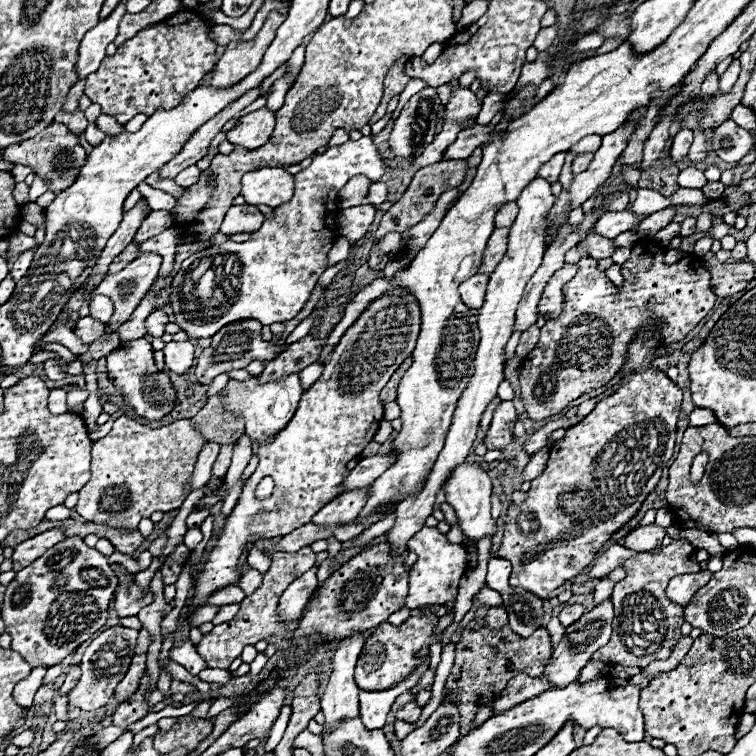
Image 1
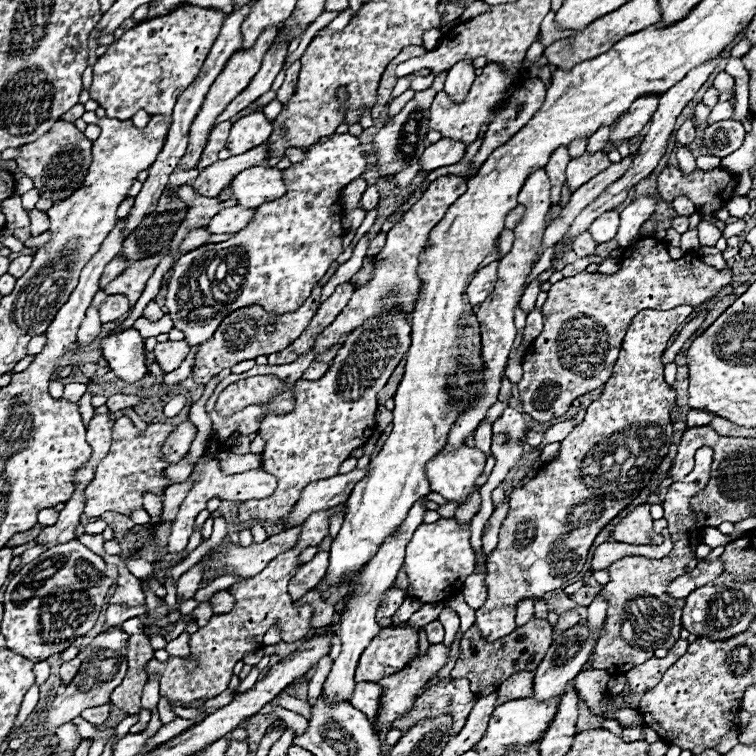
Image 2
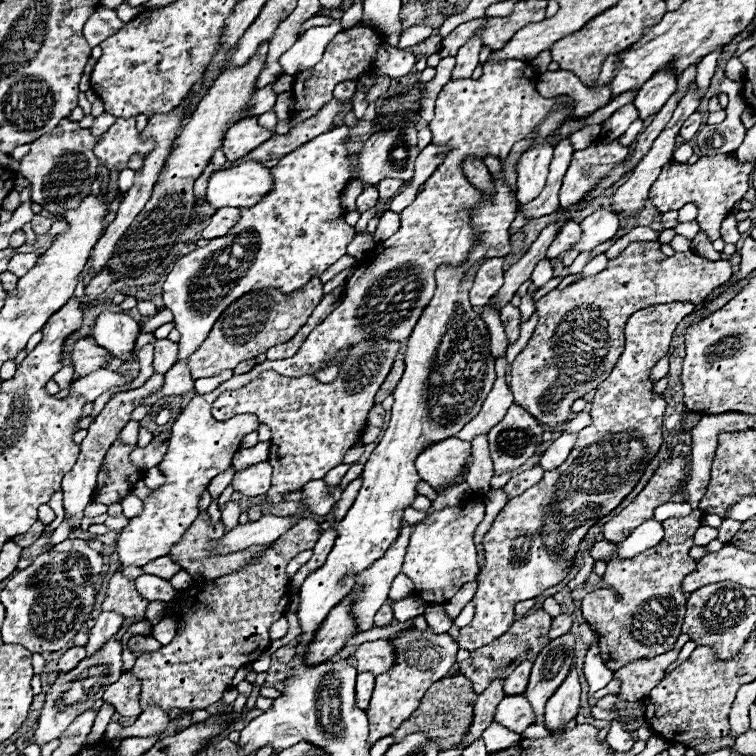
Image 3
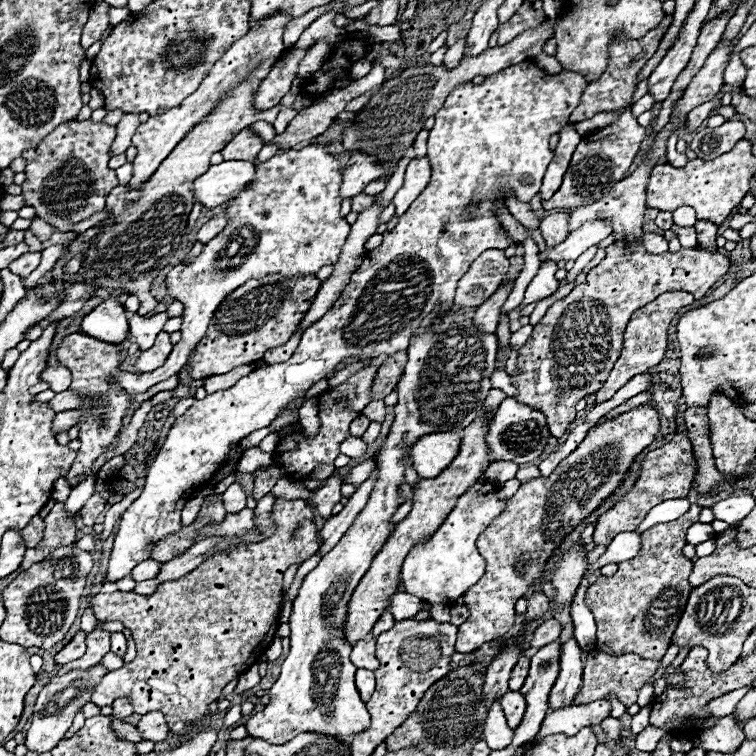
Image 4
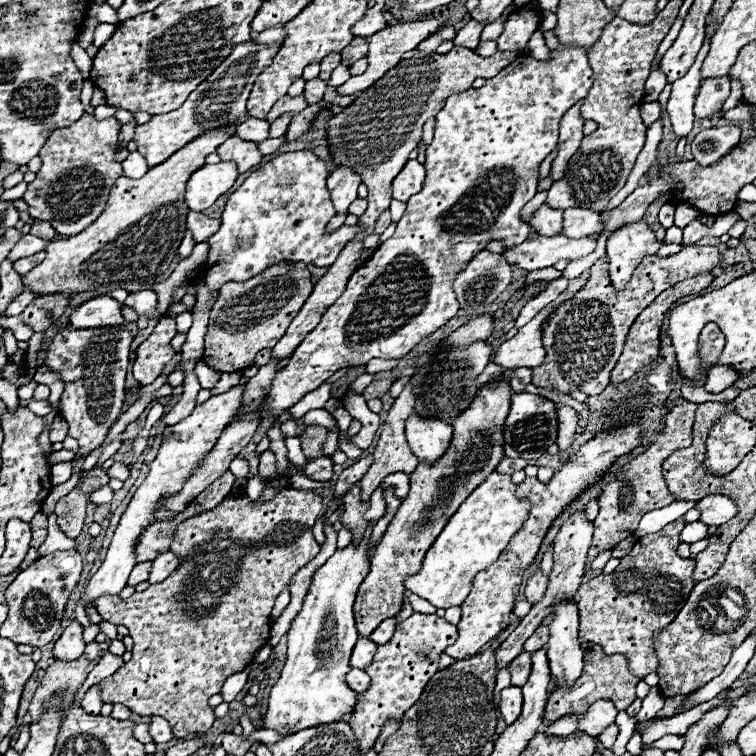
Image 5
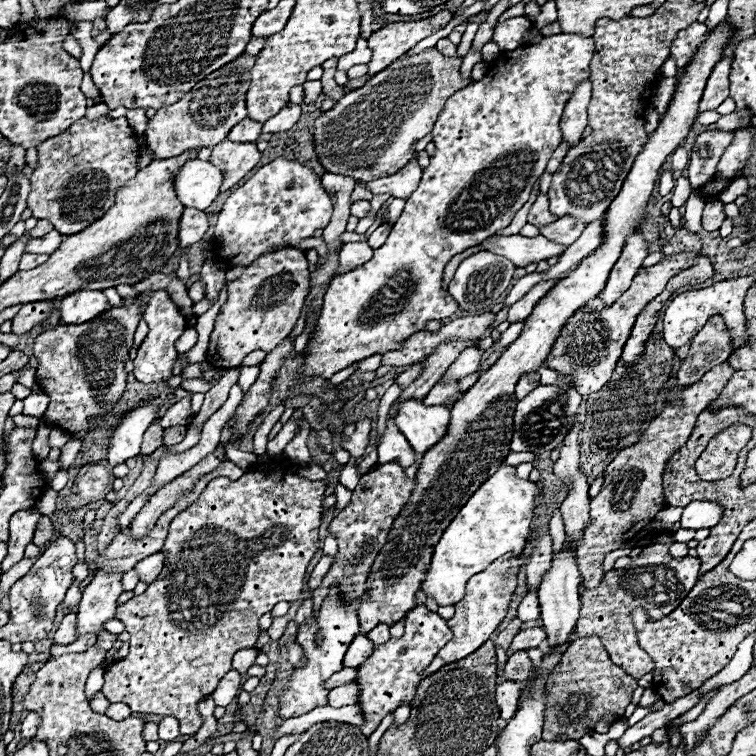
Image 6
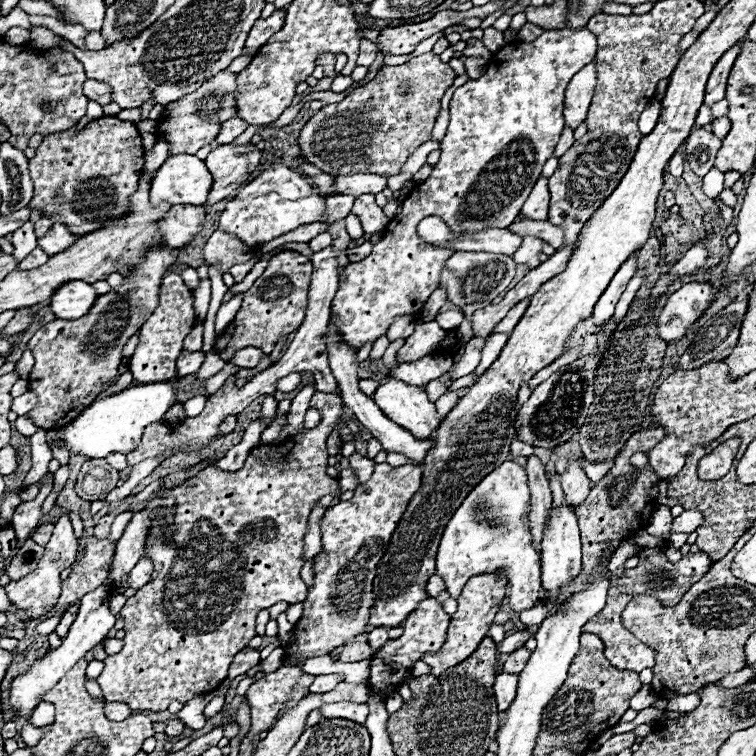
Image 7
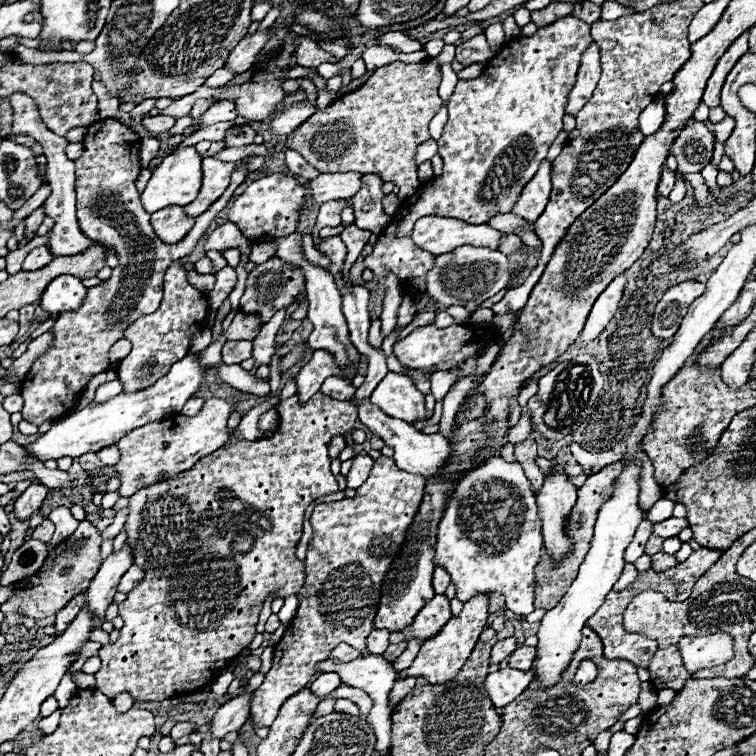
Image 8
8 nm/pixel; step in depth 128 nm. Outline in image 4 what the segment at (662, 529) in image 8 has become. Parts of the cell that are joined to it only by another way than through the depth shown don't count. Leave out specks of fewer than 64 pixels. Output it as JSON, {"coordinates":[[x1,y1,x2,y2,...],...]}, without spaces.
{"coordinates":[[752,494,728,496,728,498,722,498,722,500,718,500,718,502,712,504,714,518,722,520,726,524,740,522,744,516,748,516,748,512,752,512,752,508,754,508]]}

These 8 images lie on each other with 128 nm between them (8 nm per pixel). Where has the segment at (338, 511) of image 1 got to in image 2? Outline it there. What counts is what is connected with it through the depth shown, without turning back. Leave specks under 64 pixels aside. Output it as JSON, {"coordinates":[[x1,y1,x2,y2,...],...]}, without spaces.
{"coordinates":[[316,512,308,516,308,520,302,524,298,542,292,550,276,556,260,574,234,582,228,588,228,592,236,598,234,608,228,614,212,616,206,626,198,628,198,632,190,636,188,658,170,656,168,662,158,662,156,658,148,660,146,672,148,676,156,674,160,678,160,696,168,698,170,702,184,702,184,704,194,702,194,700,204,702,218,696,220,692,228,688,228,682,234,674,232,672,234,664,242,660,248,652,262,648,262,636,266,634,268,628,276,624,280,624,282,628,284,642,296,642,298,638,308,636,314,608,307,605,307,610,296,610,292,606,287,590,288,580,292,578,292,572,296,572,298,568,300,552,312,544,320,544,324,536,328,534,328,518,330,518,330,512]]}

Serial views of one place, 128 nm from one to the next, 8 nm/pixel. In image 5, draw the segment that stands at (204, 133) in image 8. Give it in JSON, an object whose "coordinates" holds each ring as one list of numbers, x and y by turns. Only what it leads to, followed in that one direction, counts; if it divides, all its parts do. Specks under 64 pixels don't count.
{"coordinates":[[248,118,244,122,240,122,236,126,236,134,242,140,252,140,252,142,262,142,268,138,268,128,270,124,266,120,256,120,256,118]]}

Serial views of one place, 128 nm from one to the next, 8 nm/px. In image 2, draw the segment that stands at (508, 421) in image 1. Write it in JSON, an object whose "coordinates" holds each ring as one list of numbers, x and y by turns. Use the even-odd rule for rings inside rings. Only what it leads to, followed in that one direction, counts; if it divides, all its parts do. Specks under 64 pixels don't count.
{"coordinates":[[506,408,504,410,504,414,492,424,494,426,494,436,492,436,492,454,494,454,494,458,496,458,496,466,494,466,494,470,492,470,492,474,490,474,490,478,488,478,488,482,480,488,480,496,482,496,482,508,480,508,480,512,472,518,472,538,470,538,470,542,472,542,472,548,476,550,476,552,480,552,480,548,482,548,482,528,484,528,484,524,488,522,488,518,492,516,492,512,494,512,494,504,492,504,492,498,490,498,490,494,492,494,492,490,508,476,508,472,510,472,510,468,514,468,518,462,520,462,520,458,522,458,522,452,524,452,524,440,526,440,526,432,528,432,528,426,526,426,526,420,524,420,524,414,520,414,518,410,514,410,514,408],[486,570,474,572,472,576,468,576,468,580,464,582,464,588,462,588,466,604,470,608,474,608,474,610,480,608,486,602,486,584,484,584,484,578,486,578]]}

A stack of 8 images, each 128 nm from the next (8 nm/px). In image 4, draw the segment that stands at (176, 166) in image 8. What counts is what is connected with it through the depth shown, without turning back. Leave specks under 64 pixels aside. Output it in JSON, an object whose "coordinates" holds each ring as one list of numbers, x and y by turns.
{"coordinates":[[224,160,210,166,192,184,194,200,206,208,230,202,232,196,238,196,240,188,248,184,248,180,254,180,254,168,252,162,244,160]]}

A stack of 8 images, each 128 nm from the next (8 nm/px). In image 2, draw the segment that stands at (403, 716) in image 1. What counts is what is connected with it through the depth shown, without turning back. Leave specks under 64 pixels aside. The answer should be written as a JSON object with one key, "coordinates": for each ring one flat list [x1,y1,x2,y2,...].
{"coordinates":[[466,678,440,680,438,684,424,690,422,696,418,696,412,712,406,718,396,720,392,728,398,728,404,734,420,720,426,720,426,718,430,720,442,714,450,714,452,716,450,736,456,736,464,728,468,712,472,710,472,704,476,704,476,696,470,692,470,682]]}

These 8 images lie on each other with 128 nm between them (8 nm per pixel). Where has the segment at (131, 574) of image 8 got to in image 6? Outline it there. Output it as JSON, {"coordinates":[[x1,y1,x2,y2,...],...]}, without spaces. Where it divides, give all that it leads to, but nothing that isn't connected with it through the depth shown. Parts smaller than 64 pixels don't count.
{"coordinates":[[158,552,158,554,152,554,152,556,144,558,144,560,140,560,140,562,134,566,134,570,138,572,140,582,150,584,150,582,152,582,152,580,156,580,156,576,160,574,162,564,164,564,164,554,162,554,162,552]]}

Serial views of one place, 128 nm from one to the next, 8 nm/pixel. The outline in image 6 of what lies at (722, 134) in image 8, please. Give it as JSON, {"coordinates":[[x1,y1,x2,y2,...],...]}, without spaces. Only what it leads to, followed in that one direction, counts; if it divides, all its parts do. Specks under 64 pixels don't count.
{"coordinates":[[734,112,734,114,726,114,726,116,720,116,720,120,714,124,718,130,724,130,724,132,734,132,736,128,740,128,742,124,746,124,748,118,746,118,746,112]]}

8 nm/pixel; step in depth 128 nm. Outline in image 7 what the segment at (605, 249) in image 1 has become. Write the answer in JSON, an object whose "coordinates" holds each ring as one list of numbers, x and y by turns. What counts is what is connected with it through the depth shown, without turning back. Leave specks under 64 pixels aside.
{"coordinates":[[540,176,540,180,532,188,532,194,524,202,520,214,524,214,530,220,546,220,548,218,548,204,550,204,548,178]]}

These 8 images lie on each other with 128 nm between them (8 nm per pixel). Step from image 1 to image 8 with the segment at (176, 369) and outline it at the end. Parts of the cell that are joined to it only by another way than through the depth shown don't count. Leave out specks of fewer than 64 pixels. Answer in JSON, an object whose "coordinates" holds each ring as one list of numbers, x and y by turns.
{"coordinates":[[180,260,172,262,166,270,166,278,164,278,164,298,162,304,156,312,152,314,144,314,138,320,134,320,126,330,124,330,124,338,132,342,132,352,120,360,118,364,118,380,122,380,124,392,140,392,144,388,150,388,152,384,156,384,156,380,160,380,162,376,168,374,168,368,176,362,182,360,184,354,188,354,190,344,192,344,192,336,196,332,200,332,202,328,206,328,208,322,208,296,204,292,200,292,198,288,194,288,188,278,186,278,188,270,184,268,184,264]]}

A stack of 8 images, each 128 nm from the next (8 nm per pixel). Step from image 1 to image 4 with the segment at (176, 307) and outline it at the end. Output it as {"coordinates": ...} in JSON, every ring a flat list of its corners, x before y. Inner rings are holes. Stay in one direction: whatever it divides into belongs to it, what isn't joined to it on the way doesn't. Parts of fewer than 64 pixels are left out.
{"coordinates":[[310,144,300,150,276,154,268,162,256,166,254,180,230,202,226,208,228,224,224,232,214,236,198,258,188,264,178,264,166,278,168,294,184,304,182,314,182,340,176,344,166,364,148,374,116,372,112,376,130,396,144,394,156,382,162,382,180,372,188,354,202,340,208,320,216,312,220,300,240,284,252,278,280,272,284,276,314,274,322,266,332,266,350,224,340,216,340,166,320,144],[66,390,66,392,56,394,56,396,50,400,50,408,52,408,54,412,74,410,74,408,78,408,78,406,80,406,80,400,82,400,82,396,76,396,76,392]]}

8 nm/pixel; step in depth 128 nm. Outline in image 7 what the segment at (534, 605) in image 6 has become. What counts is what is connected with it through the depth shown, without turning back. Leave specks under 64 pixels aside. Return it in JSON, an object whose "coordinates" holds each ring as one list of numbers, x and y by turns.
{"coordinates":[[536,602,534,608,530,608,528,612,520,614,520,620,526,626,538,626,544,620,544,616,548,616,548,608,542,602]]}

